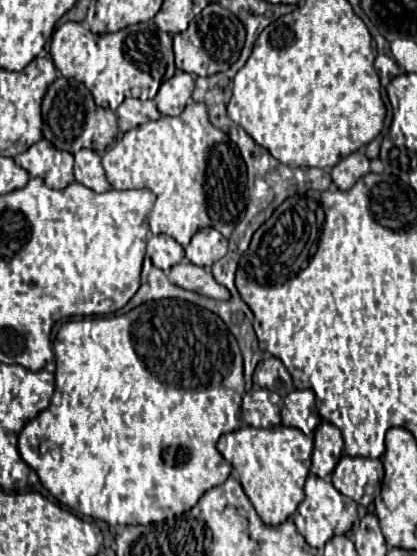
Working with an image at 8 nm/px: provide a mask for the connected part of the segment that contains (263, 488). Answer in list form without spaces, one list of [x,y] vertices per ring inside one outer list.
[[[286,425],[270,429],[240,427],[232,433],[222,435],[218,441],[218,451],[238,473],[248,499],[266,525],[284,523],[300,505],[304,497],[304,481],[311,466],[313,447],[313,437]]]

